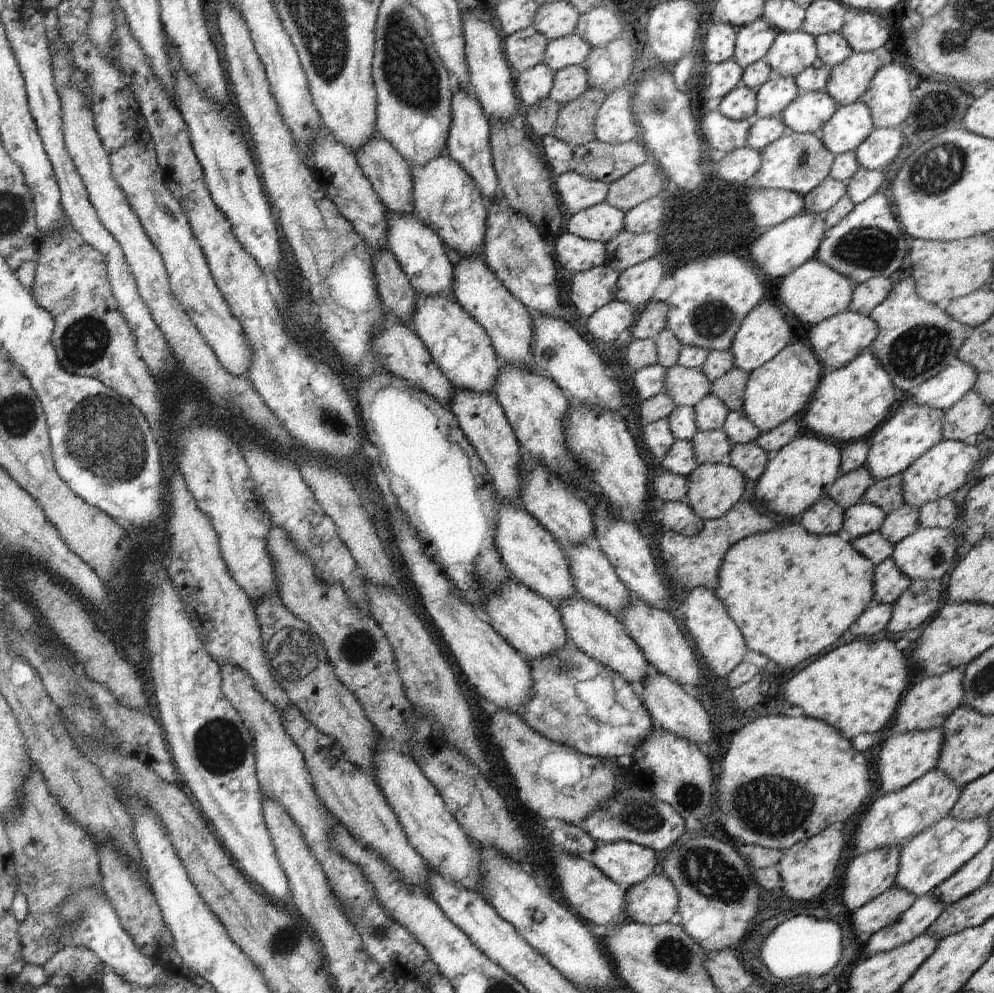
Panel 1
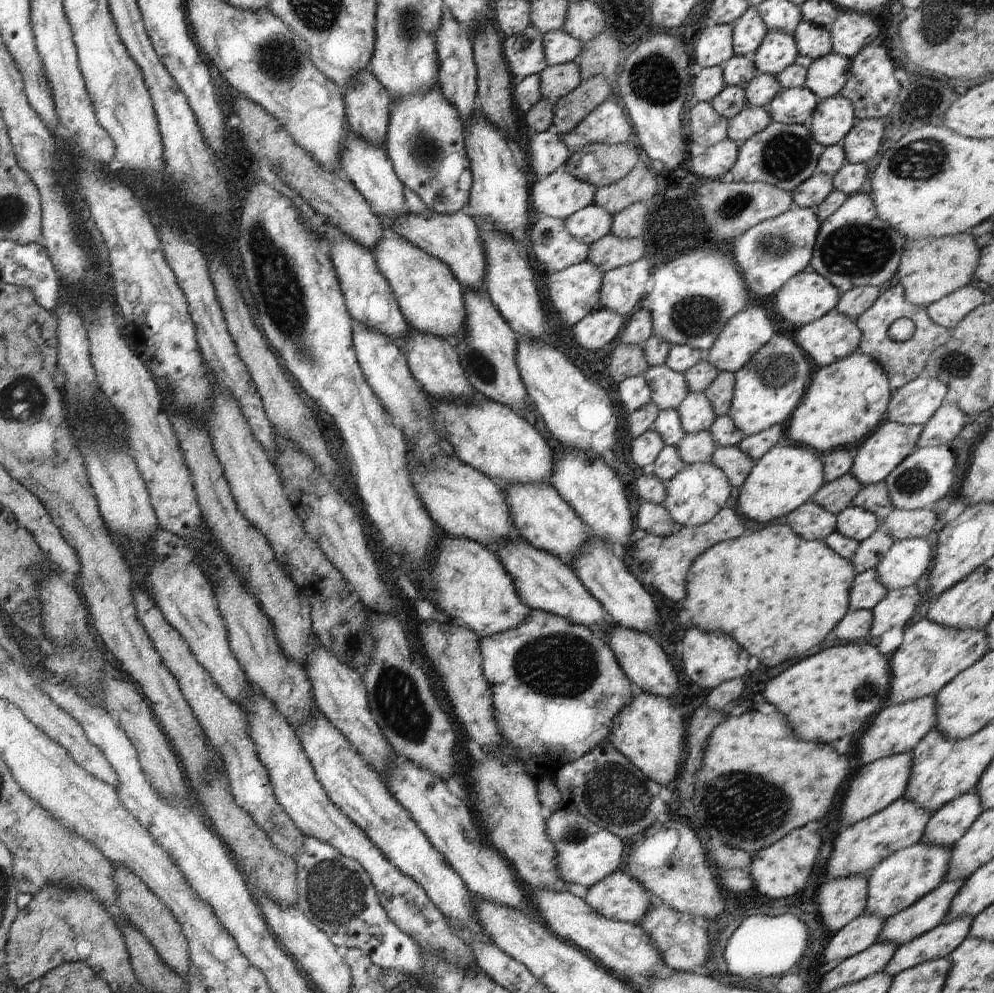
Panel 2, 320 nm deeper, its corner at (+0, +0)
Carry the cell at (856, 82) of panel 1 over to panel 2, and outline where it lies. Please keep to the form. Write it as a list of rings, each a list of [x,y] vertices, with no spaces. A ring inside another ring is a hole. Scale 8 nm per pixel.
[[[834,52],[817,58],[807,68],[804,87],[817,94],[821,100],[838,95],[847,79],[851,59]]]

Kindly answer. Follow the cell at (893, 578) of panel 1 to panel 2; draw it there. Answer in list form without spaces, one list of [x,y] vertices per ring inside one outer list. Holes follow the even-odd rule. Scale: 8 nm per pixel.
[[[874,569],[857,574],[851,584],[849,610],[871,610],[887,595],[887,592],[887,588],[877,579]]]

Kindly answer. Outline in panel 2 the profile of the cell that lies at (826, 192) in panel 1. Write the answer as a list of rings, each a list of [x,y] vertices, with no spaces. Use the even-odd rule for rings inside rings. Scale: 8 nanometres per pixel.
[[[814,173],[791,193],[795,206],[812,208],[824,202],[826,197],[834,190],[832,176],[826,173]]]

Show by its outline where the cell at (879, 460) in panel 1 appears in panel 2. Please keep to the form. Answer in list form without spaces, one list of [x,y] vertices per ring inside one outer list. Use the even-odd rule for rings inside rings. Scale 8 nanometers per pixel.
[[[892,421],[882,422],[860,448],[853,458],[853,468],[850,473],[859,483],[869,485],[882,482],[907,456],[917,447],[917,442],[923,425],[901,425]]]

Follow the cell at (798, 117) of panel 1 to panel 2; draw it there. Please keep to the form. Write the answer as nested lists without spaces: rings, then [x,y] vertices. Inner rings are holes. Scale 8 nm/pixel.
[[[806,87],[782,89],[763,109],[772,120],[785,125],[804,125],[811,128],[812,113],[821,98]]]

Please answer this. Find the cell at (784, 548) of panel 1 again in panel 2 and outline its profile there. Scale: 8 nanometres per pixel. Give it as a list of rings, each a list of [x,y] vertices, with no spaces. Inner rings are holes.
[[[785,524],[767,525],[762,530],[711,546],[692,561],[687,576],[686,596],[680,603],[684,610],[689,610],[691,626],[732,636],[751,656],[772,668],[820,644],[846,616],[856,574],[853,564],[834,554],[824,541],[804,540]]]

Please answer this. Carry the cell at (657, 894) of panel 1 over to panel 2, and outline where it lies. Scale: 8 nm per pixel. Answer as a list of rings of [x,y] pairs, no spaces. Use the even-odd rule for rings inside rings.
[[[621,869],[588,887],[584,902],[604,918],[636,923],[649,909],[650,901],[645,891],[637,880]]]

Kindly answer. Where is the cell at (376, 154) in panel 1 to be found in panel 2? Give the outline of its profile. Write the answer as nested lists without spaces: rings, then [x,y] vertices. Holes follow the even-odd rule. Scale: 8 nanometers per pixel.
[[[367,68],[353,74],[353,79],[347,82],[342,90],[345,102],[347,124],[350,130],[359,137],[365,138],[372,144],[384,147],[385,136],[390,120],[390,106],[392,104],[389,92],[380,84],[380,81]]]

